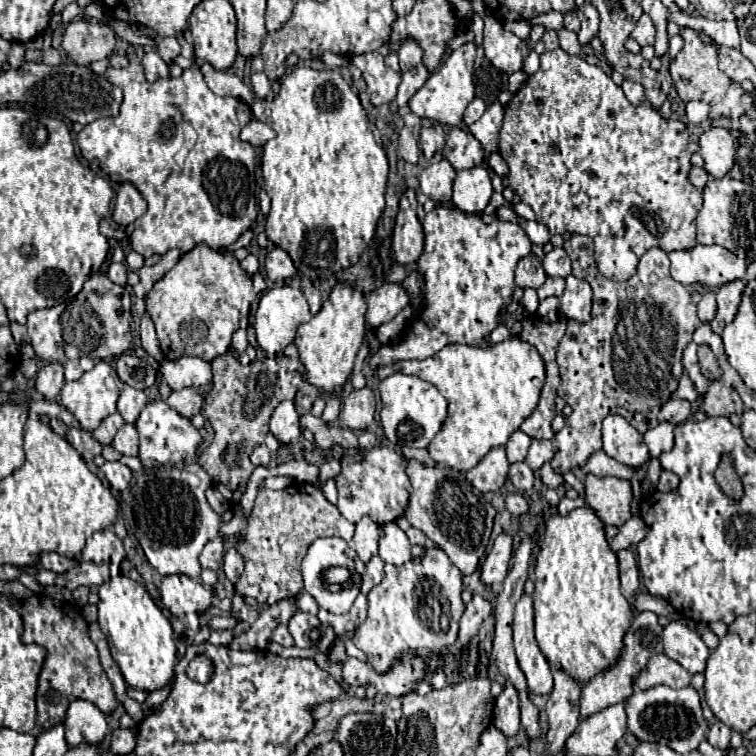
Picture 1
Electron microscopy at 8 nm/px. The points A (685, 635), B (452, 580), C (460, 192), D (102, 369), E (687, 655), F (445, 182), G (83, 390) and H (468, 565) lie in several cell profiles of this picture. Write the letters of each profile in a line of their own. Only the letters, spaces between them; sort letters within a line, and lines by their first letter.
A E
B
C
D G
F
H

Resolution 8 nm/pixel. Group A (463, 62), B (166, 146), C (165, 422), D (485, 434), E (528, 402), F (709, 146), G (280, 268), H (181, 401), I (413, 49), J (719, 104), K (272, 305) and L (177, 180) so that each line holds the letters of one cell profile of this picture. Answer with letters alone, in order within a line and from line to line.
A
B L
C
D E
F
G
H
I
J
K

